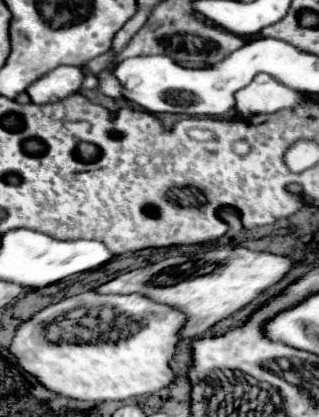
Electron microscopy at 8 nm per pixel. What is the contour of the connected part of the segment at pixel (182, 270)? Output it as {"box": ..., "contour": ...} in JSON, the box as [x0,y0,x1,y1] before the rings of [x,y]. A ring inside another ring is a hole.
{"box":[96,248,294,338],"contour":[[[222,248],[210,250],[202,254],[188,256],[174,256],[152,266],[144,266],[118,278],[102,284],[96,292],[102,294],[144,294],[160,304],[170,304],[182,310],[188,316],[186,326],[182,328],[184,338],[198,338],[216,326],[220,320],[236,314],[238,310],[246,308],[264,290],[272,284],[286,278],[286,274],[294,268],[294,260],[270,252],[254,252],[248,248]]]}

